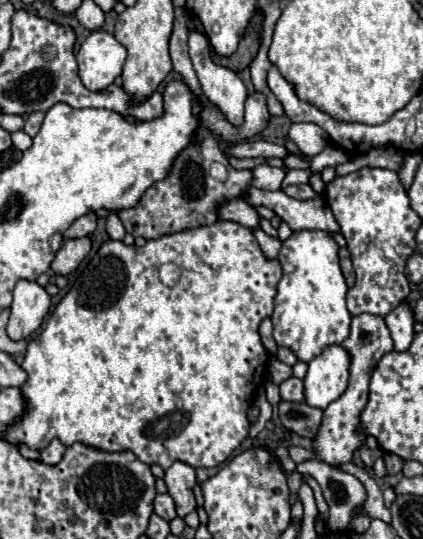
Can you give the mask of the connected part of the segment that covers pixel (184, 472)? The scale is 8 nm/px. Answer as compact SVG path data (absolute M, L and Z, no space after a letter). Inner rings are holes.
M174 462L164 472L164 482L168 486L168 494L174 498L178 516L186 516L192 510L196 510L196 500L192 494L192 488L196 484L196 472L192 466L184 462Z

